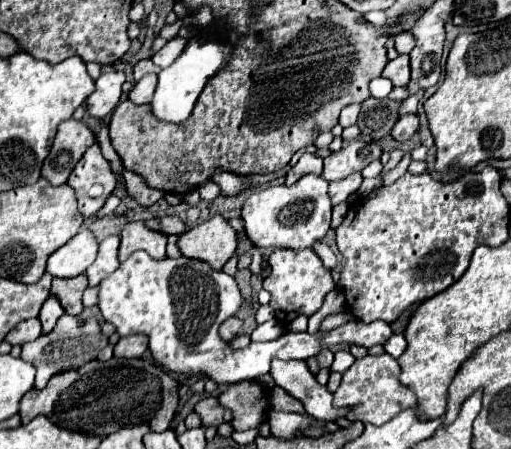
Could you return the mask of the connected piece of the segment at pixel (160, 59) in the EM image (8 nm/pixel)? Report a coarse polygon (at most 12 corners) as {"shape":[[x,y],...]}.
{"shape":[[183,37],[167,41],[153,63],[171,65],[181,55],[187,39]]}

